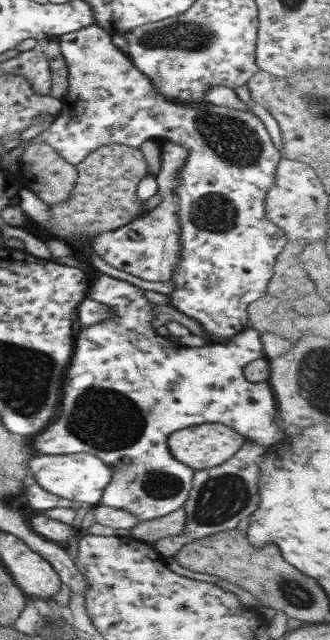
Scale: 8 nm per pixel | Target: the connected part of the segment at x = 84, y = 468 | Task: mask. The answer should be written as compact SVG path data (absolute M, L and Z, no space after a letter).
M85 452L34 456L27 465L31 481L54 496L96 506L101 499L102 489L111 481L110 467L97 456Z

